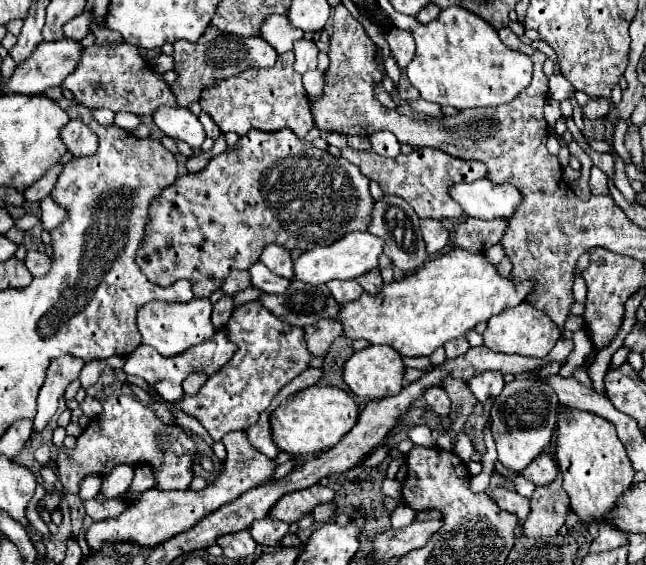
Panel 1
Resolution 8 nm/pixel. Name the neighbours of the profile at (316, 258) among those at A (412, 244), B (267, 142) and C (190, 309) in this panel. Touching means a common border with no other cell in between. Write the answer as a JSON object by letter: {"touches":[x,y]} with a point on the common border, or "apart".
{"A":{"touches":[378,236]},"B":{"touches":[335,241]},"C":"apart"}

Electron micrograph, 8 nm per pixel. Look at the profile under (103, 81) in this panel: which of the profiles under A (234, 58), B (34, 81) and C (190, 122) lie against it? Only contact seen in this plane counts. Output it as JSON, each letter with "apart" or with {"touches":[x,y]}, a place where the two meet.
{"A":{"touches":[174,95]},"B":{"touches":[74,70]},"C":{"touches":[162,107]}}

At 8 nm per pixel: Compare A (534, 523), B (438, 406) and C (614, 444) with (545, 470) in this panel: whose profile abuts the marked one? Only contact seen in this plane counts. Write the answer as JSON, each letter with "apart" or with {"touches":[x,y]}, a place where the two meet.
{"A":{"touches":[548,482]},"B":"apart","C":{"touches":[556,463]}}

